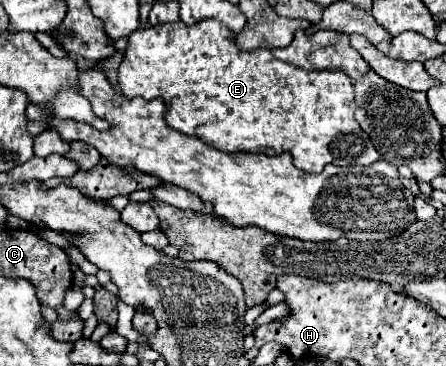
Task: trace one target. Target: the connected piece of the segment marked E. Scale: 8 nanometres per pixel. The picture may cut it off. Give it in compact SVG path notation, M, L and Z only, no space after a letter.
M203 19L193 27L183 21L145 27L129 35L125 59L119 67L119 87L125 97L165 99L167 123L185 133L197 135L221 151L249 153L291 153L295 167L319 173L325 165L373 165L379 155L369 135L355 121L355 89L343 71L307 71L279 61L269 49L241 51L235 35L217 19Z

